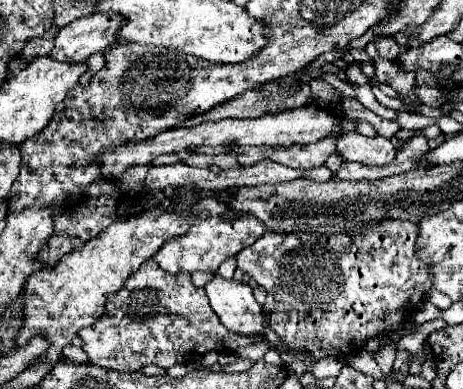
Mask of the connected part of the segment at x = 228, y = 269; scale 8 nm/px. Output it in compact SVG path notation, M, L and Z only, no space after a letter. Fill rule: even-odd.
M236 257L226 259L216 273L218 273L222 279L234 279L234 273L236 273Z

